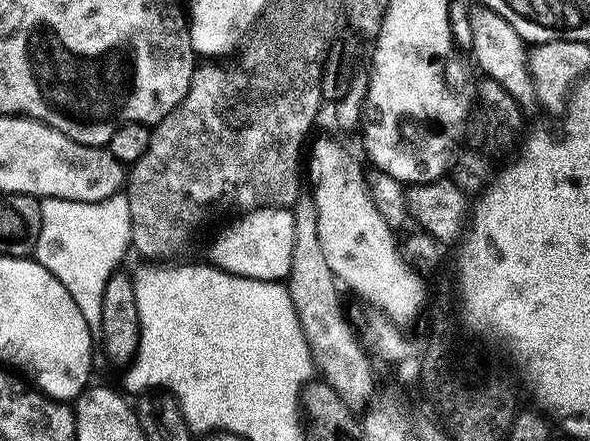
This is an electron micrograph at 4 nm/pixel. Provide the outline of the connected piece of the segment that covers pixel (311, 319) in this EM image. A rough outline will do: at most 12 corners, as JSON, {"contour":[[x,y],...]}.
{"contour":[[314,197],[293,207],[287,287],[316,367],[372,399],[375,364],[344,315]]}

